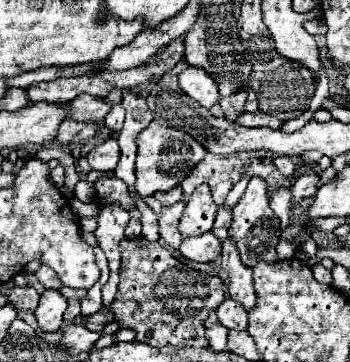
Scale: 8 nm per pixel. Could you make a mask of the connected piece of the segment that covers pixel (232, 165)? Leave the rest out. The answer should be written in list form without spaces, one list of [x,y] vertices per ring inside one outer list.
[[[239,152],[239,154],[233,154],[233,156],[215,156],[215,154],[207,154],[193,170],[191,170],[191,174],[181,182],[181,190],[183,190],[183,200],[187,200],[189,198],[189,194],[193,194],[193,190],[199,186],[199,184],[207,184],[209,188],[211,188],[211,192],[213,192],[213,200],[221,206],[223,202],[225,202],[225,198],[227,198],[227,194],[229,194],[229,190],[239,182],[239,178],[241,178],[241,172],[249,172],[249,176],[261,176],[261,178],[265,178],[267,180],[267,184],[269,184],[269,194],[277,188],[277,186],[285,186],[285,188],[291,188],[293,186],[293,182],[301,176],[301,174],[305,174],[307,170],[297,170],[291,178],[285,178],[285,176],[281,176],[281,172],[275,168],[275,164],[273,164],[273,160],[271,158],[261,158],[257,152]]]

